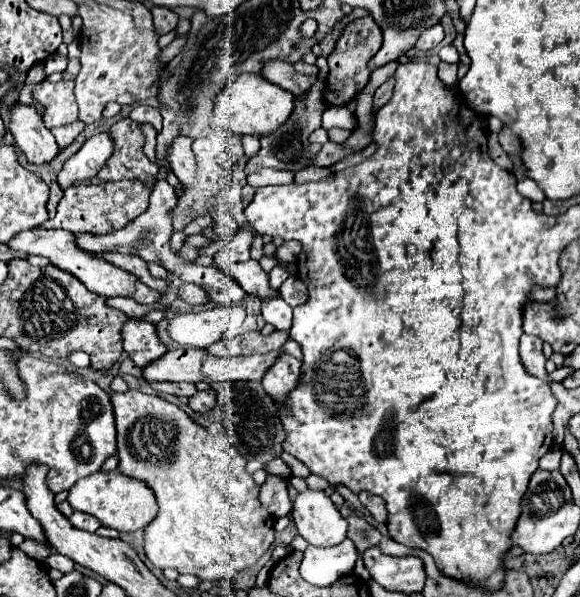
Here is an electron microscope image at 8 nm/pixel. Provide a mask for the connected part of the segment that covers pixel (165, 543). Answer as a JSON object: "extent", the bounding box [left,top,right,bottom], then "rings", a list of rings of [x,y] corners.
{"extent":[110,390,274,580],"rings":[[[128,390],[114,392],[110,402],[118,430],[118,470],[152,486],[160,506],[156,518],[144,528],[144,552],[148,560],[160,570],[176,568],[180,574],[194,574],[202,580],[220,580],[226,574],[256,564],[274,542],[274,520],[262,508],[258,498],[260,486],[256,486],[246,472],[246,460],[234,450],[234,446],[230,446],[230,450],[220,450],[202,426],[192,422],[176,404],[160,396]]]}

